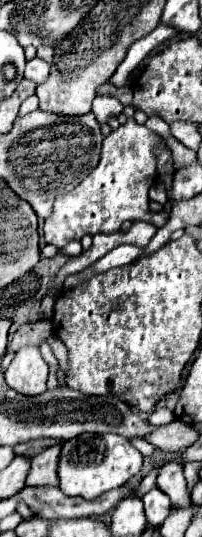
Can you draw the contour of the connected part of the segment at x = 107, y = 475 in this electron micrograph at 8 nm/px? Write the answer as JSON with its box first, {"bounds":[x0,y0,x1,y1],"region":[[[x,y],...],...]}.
{"bounds":[58,434,142,500],"region":[[[82,434],[74,440],[66,440],[60,450],[58,478],[60,490],[68,496],[82,496],[94,500],[100,494],[118,488],[134,478],[142,468],[142,454],[130,444],[128,438],[118,434]]]}

